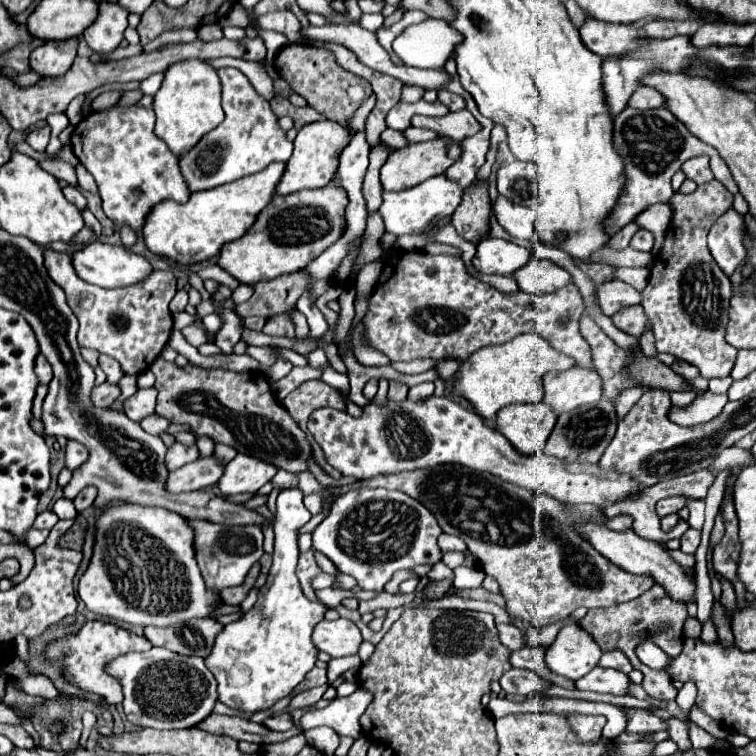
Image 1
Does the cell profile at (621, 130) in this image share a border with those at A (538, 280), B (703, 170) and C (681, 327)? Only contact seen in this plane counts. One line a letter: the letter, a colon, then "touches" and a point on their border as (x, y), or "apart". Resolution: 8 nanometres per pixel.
A: apart
B: touches (709, 162)
C: touches (724, 186)

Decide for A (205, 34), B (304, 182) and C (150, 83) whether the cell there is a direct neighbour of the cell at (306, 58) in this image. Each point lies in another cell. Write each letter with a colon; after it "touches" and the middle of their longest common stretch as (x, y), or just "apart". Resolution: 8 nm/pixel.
A: apart
B: touches (337, 121)
C: apart

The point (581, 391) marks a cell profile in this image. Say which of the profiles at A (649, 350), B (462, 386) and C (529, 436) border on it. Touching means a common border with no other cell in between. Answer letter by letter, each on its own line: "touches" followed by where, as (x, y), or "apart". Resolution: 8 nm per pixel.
A: apart
B: touches (552, 370)
C: touches (550, 406)

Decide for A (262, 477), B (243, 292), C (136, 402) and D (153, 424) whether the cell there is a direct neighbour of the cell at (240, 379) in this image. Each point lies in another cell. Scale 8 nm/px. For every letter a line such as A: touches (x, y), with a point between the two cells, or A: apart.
A: touches (259, 459)
B: apart
C: touches (155, 399)
D: touches (164, 418)

